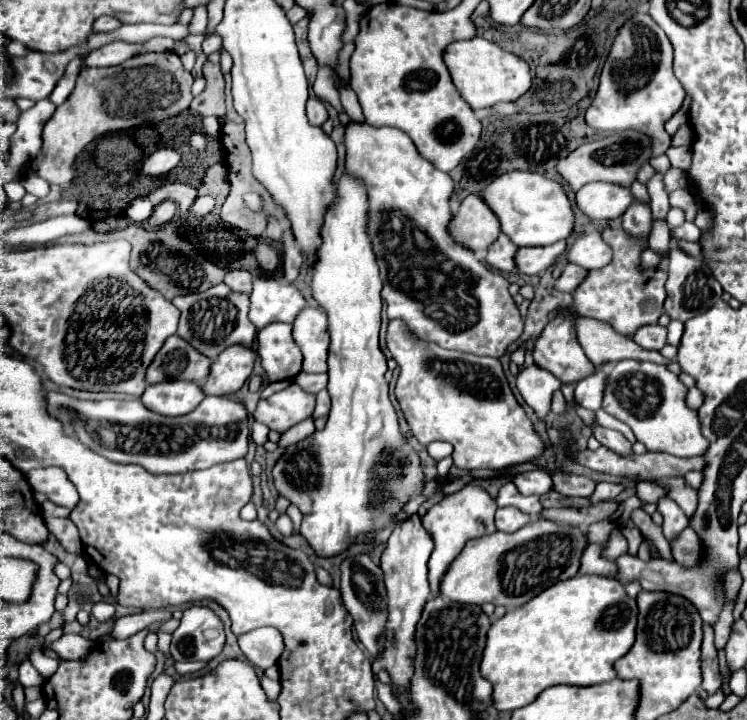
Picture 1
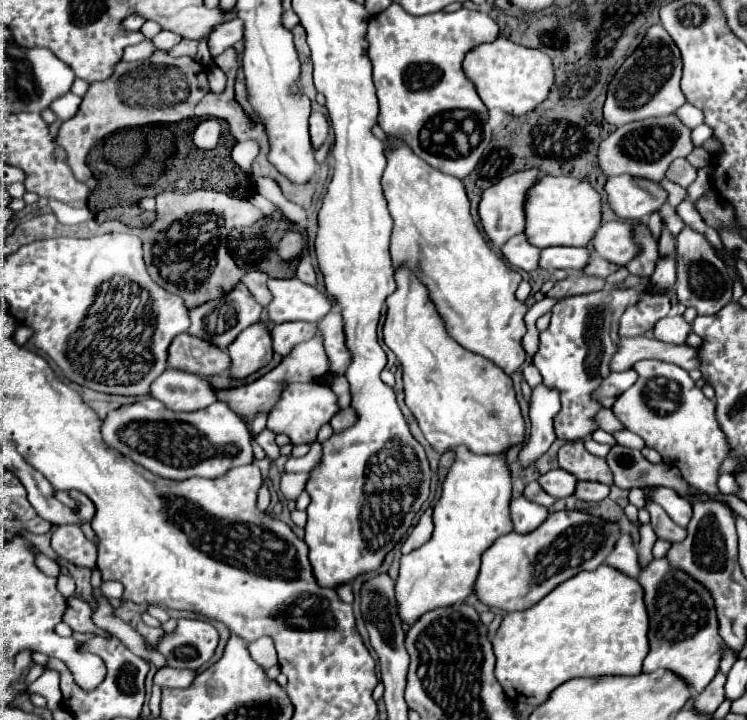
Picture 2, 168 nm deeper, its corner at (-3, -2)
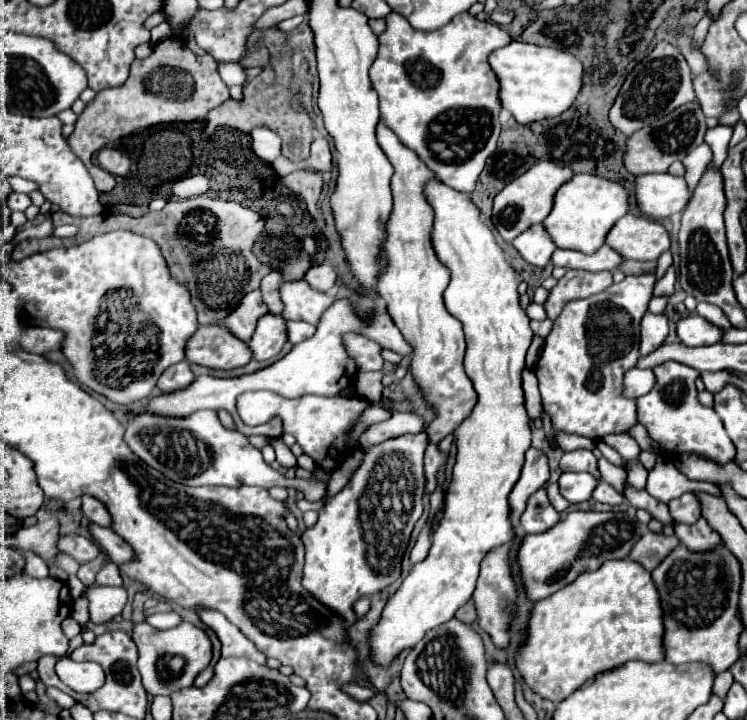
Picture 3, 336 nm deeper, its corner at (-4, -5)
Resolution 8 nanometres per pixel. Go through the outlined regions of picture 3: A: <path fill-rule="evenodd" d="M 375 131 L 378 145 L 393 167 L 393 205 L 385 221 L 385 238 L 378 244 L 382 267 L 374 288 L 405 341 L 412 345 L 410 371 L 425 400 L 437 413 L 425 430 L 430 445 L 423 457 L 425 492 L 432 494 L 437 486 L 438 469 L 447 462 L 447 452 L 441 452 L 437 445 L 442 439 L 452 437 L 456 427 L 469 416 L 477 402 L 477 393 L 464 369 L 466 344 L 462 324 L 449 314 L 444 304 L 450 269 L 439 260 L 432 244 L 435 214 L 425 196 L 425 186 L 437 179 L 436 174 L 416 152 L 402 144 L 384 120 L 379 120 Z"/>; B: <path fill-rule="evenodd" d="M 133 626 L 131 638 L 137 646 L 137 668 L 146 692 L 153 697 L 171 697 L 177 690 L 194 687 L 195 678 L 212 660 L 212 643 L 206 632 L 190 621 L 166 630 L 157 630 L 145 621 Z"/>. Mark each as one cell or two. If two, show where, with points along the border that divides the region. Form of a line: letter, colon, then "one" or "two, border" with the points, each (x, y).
A: one
B: one

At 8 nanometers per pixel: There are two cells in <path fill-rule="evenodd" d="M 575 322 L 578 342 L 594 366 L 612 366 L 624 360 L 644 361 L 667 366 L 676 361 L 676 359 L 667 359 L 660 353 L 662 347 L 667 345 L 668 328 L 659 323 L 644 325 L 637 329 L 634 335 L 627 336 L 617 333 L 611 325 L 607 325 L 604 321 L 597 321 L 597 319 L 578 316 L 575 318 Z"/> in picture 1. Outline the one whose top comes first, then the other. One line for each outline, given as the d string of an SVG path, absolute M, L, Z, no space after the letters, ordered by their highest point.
M578 316L575 322L578 342L594 366L612 366L624 360L667 366L676 361L676 359L663 357L658 350L641 348L632 340L632 336L617 333L604 321Z
M659 323L644 325L637 329L632 335L632 340L644 349L653 349L660 351L662 347L667 345L668 328Z

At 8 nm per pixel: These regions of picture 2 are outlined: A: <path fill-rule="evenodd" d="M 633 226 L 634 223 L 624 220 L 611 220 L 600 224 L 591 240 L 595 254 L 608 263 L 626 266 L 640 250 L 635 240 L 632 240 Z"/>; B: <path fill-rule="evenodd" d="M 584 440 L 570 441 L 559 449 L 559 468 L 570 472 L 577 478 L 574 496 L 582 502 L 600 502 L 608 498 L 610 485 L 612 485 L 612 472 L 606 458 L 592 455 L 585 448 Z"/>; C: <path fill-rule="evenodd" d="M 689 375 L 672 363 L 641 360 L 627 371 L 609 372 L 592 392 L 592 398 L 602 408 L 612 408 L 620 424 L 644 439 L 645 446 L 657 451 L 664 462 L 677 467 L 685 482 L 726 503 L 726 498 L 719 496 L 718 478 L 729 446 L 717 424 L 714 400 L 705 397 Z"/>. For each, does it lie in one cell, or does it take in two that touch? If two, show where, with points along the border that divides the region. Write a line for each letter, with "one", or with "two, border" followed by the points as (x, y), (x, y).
A: one
B: two, border (578, 480), (593, 480), (608, 486)
C: two, border (632, 368), (637, 376), (634, 382), (614, 401), (612, 407)

